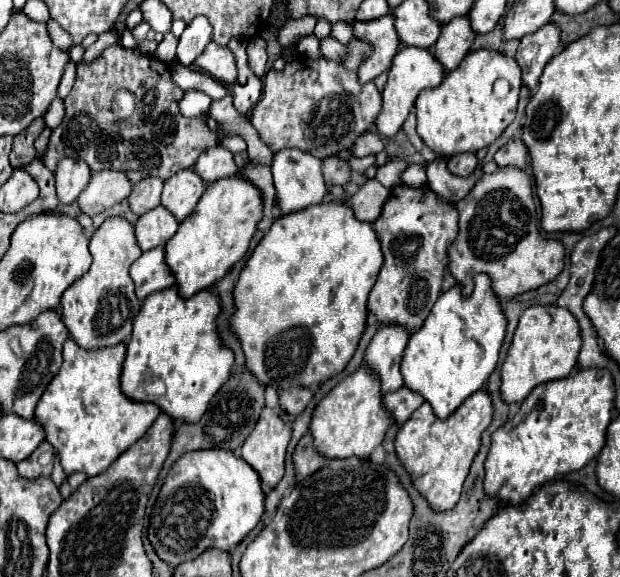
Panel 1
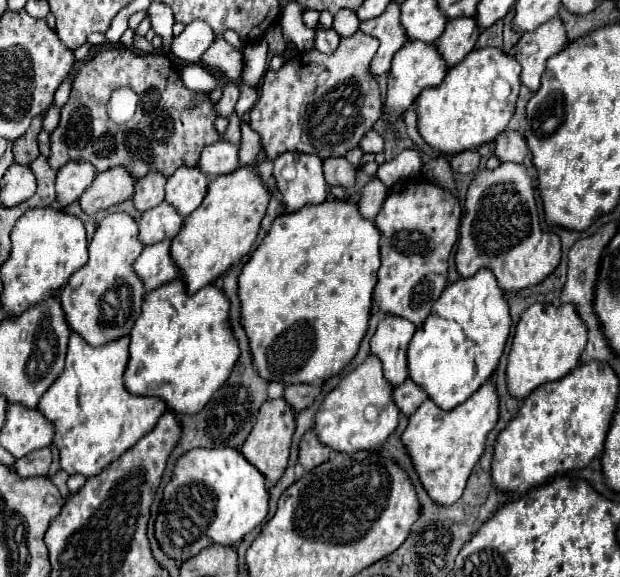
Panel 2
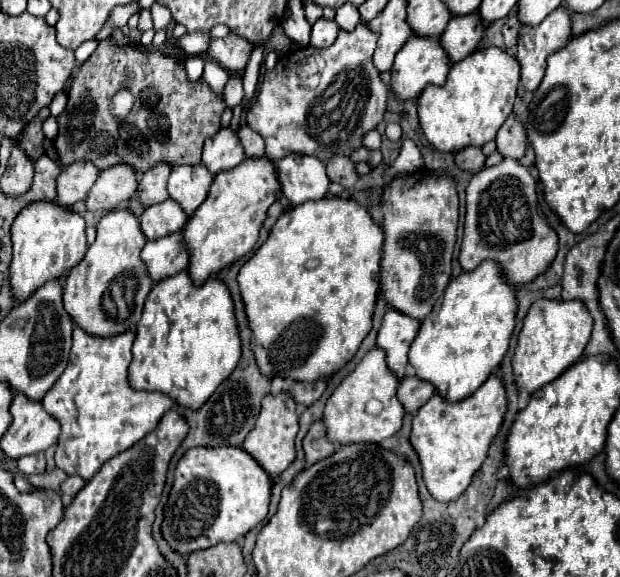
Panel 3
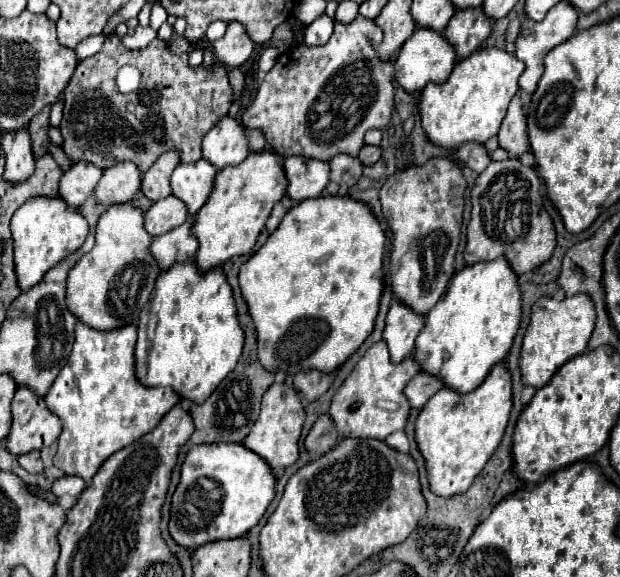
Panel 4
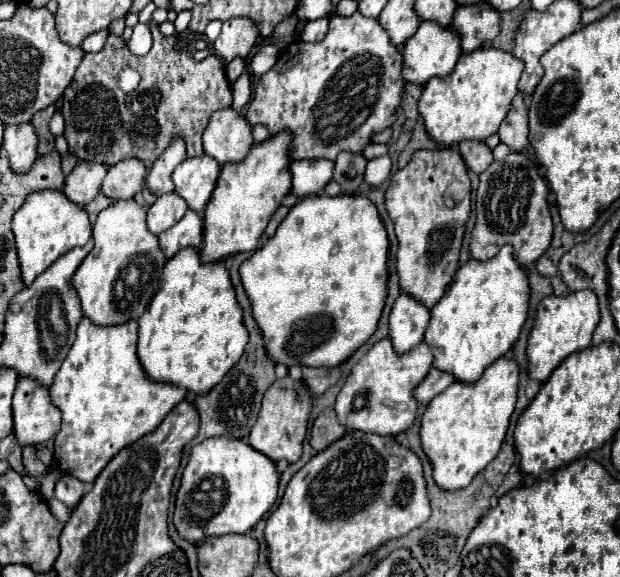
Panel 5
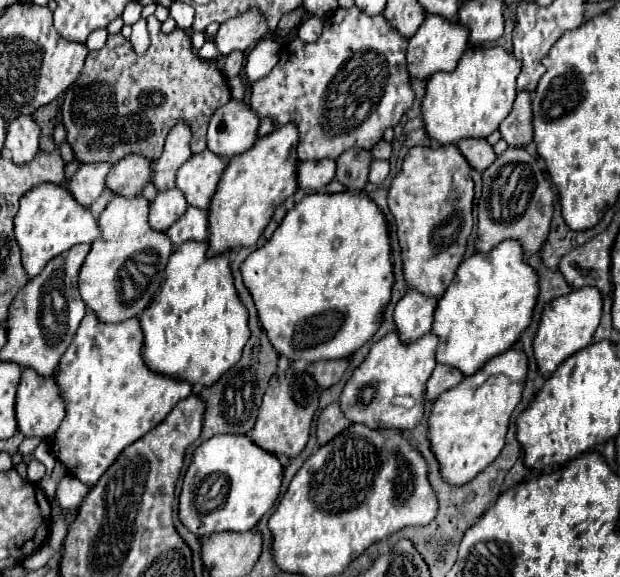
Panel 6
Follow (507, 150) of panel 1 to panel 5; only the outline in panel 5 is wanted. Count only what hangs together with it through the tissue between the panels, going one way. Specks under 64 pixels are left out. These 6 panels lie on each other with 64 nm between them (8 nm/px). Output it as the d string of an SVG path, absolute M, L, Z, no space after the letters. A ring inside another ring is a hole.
M518 92L512 100L510 112L500 124L500 142L508 144L512 152L524 152L530 144L528 140L528 108L524 104L524 94Z

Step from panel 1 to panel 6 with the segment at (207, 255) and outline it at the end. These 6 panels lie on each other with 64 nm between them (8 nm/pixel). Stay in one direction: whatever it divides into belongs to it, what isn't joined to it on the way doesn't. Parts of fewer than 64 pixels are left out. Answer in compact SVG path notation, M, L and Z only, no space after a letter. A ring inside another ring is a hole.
M284 124L274 132L256 140L256 144L244 152L244 156L234 156L224 170L224 178L210 202L210 236L208 236L208 256L232 250L236 246L254 246L262 236L266 224L270 222L274 210L292 194L296 194L296 124Z

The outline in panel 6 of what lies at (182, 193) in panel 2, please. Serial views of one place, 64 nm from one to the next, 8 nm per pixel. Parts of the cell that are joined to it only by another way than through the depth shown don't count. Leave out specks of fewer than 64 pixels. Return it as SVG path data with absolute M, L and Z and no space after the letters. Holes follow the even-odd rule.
M200 152L186 160L178 170L176 186L184 192L188 204L208 208L212 196L218 190L218 182L224 174L226 160L220 160L214 152Z

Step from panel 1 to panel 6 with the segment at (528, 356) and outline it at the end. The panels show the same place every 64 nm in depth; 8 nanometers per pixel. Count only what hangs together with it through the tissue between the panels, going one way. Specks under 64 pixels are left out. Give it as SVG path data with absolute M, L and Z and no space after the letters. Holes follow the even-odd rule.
M576 288L566 296L556 298L544 308L538 334L534 338L534 356L538 370L544 376L550 376L568 356L586 348L594 340L594 332L602 316L602 296L598 288Z

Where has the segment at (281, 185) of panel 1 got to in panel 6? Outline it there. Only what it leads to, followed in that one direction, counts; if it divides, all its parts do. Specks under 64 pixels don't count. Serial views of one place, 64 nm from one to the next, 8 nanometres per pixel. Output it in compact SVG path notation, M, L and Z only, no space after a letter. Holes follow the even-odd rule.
M318 160L318 162L300 162L298 164L298 186L318 190L326 186L336 174L334 160Z

